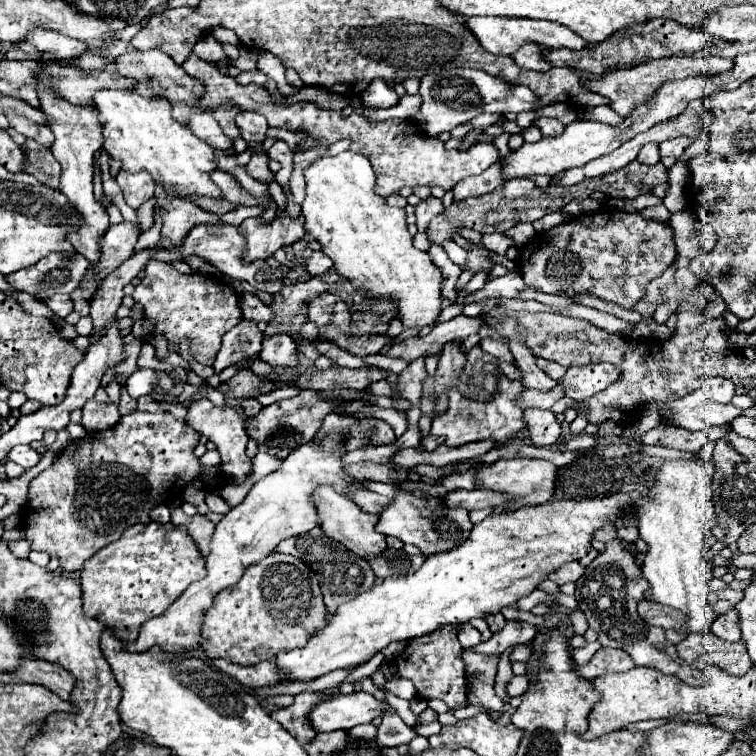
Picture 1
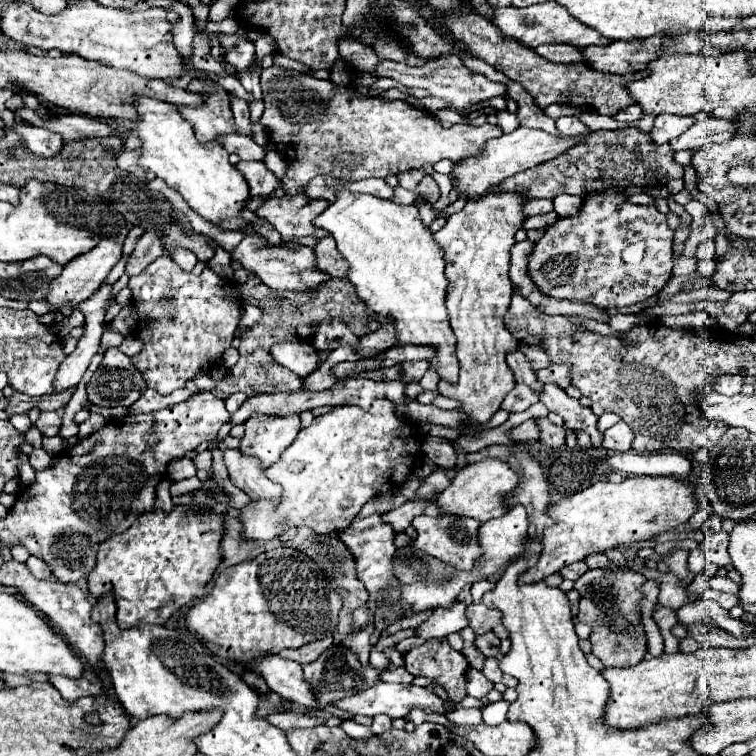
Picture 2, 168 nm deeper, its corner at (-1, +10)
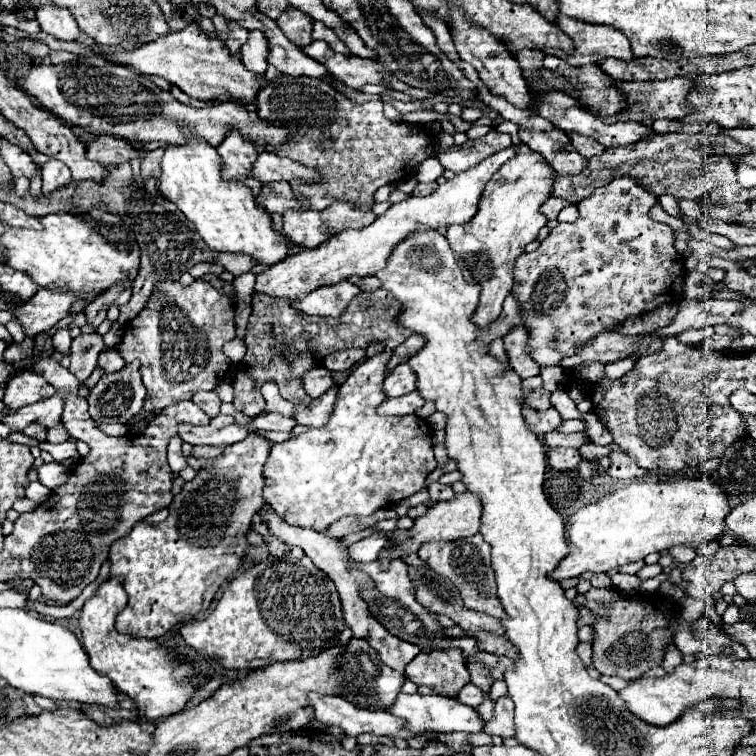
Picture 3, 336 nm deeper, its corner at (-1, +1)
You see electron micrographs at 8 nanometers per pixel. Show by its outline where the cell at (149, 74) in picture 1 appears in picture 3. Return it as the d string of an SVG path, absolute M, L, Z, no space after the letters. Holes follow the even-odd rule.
M229 128L223 142L217 146L217 154L223 160L221 174L223 178L245 178L251 176L251 166L257 158L257 152L249 140L245 140L239 130Z

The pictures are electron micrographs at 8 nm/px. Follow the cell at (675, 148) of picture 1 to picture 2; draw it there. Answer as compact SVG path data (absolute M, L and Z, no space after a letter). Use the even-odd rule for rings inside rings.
M709 117L707 121L695 121L695 125L691 129L687 129L685 133L681 133L681 137L675 137L669 143L675 151L679 151L679 149L699 149L707 143L729 141L731 137L735 137L735 133L737 133L737 125L733 121Z

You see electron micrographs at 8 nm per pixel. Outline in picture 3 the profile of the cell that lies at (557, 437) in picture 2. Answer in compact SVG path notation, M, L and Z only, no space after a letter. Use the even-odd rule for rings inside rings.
M553 448L547 454L547 462L553 470L577 470L581 456L575 448Z

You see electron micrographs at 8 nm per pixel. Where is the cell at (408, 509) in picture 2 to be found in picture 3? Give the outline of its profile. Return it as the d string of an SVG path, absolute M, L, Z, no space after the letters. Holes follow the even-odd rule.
M373 532L371 536L355 542L349 546L349 554L353 560L357 562L371 562L379 556L379 552L389 544L389 536L387 532Z

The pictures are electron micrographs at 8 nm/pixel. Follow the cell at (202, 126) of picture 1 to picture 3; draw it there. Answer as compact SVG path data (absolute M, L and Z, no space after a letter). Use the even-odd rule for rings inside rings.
M261 152L255 160L255 166L251 170L253 178L257 178L259 182L273 182L273 180L315 180L317 172L303 168L303 164L297 164L289 158L279 158L275 154L269 152Z

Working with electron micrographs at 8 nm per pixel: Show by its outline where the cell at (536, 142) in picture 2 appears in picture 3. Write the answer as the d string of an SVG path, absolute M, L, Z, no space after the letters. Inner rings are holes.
M517 146L503 148L483 162L467 168L465 172L459 172L445 184L439 184L439 188L425 196L411 196L399 204L393 204L383 216L377 216L371 226L365 226L361 230L343 230L341 234L329 238L325 244L321 244L315 250L301 250L293 256L287 256L283 262L271 266L269 270L257 274L255 292L271 294L273 298L299 298L299 294L305 294L307 290L315 290L315 286L325 286L329 282L341 282L349 276L367 276L375 270L381 270L387 264L387 258L391 250L395 248L395 242L401 242L411 230L415 230L415 224L423 224L427 228L439 228L439 226L451 226L451 224L467 224L479 210L479 200L483 196L483 190L487 182L493 178L499 168L517 156Z

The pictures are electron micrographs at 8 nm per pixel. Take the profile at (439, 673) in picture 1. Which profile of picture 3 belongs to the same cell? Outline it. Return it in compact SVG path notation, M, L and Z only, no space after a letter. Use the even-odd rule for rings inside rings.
M457 648L433 650L419 654L405 668L405 676L415 682L429 686L435 694L457 698L461 688L469 684L469 672L463 662L463 654Z

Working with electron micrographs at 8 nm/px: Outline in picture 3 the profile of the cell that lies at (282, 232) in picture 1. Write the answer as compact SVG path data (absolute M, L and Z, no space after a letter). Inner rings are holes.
M335 202L321 212L287 210L283 214L283 236L301 248L317 248L341 230L365 228L373 220L373 212L357 210L351 202Z

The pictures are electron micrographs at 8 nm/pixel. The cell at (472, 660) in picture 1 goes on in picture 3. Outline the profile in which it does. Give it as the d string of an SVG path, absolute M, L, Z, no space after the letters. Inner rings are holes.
M467 684L461 692L459 692L459 702L477 708L479 704L483 704L485 700L485 692L481 688L477 688L475 684Z

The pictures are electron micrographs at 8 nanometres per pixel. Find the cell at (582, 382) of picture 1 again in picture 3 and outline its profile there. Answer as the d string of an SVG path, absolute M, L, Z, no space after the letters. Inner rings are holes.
M531 376L523 380L523 396L527 398L527 402L531 402L531 406L535 406L537 410L547 410L551 408L551 394L543 388L543 380L541 376Z

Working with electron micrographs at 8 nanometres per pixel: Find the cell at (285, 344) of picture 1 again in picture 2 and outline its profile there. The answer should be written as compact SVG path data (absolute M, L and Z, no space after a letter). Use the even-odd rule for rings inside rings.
M275 343L271 349L273 357L299 377L307 377L319 365L319 355L309 343Z

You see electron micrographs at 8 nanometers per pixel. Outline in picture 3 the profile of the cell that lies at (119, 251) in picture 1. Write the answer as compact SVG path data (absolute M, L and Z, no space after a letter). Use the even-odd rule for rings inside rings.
M41 288L31 302L25 302L21 310L15 312L15 318L23 324L27 336L37 336L39 332L47 332L59 320L63 320L75 300L79 300L79 296L71 290Z

